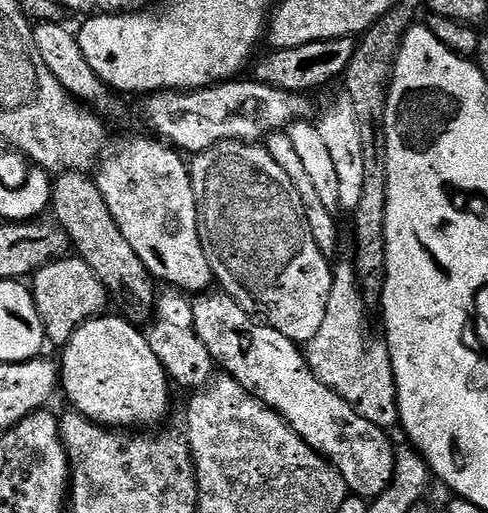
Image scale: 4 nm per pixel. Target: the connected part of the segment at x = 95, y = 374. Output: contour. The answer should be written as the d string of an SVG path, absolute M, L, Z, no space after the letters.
M100 315L89 319L81 327L77 327L77 331L73 331L73 335L69 339L67 345L62 346L63 361L61 360L61 389L67 392L67 397L71 400L70 408L76 413L85 415L90 421L95 421L98 425L106 425L116 431L122 430L124 427L135 427L131 425L147 425L143 427L159 427L163 420L167 417L167 408L171 405L171 389L169 378L161 359L157 359L157 355L153 355L153 347L149 347L146 332L142 328L138 329L135 325L130 325L123 317L107 317L108 315Z

